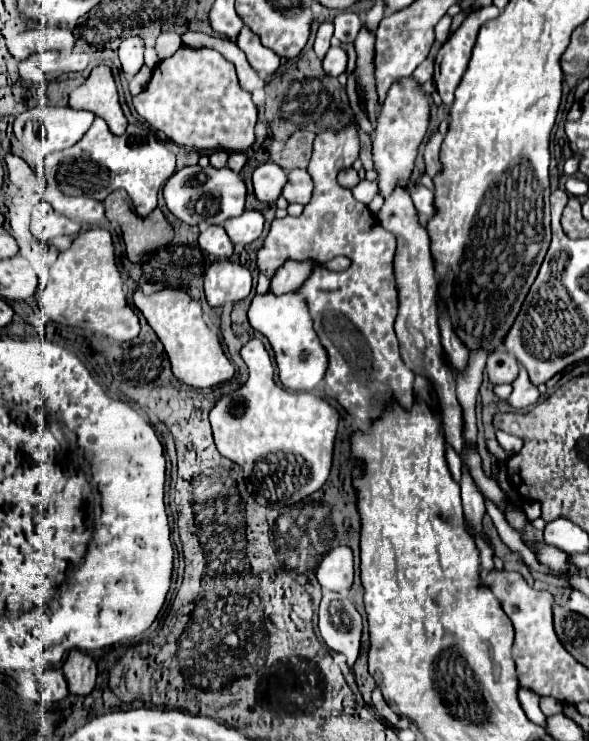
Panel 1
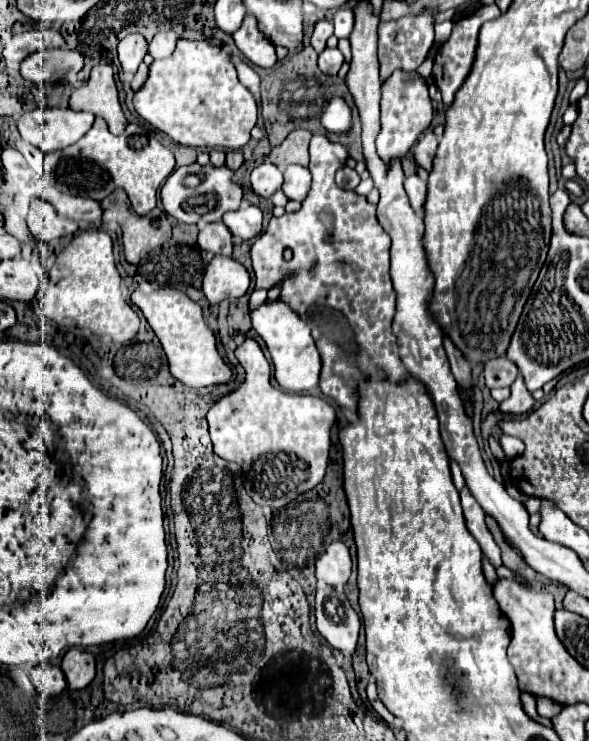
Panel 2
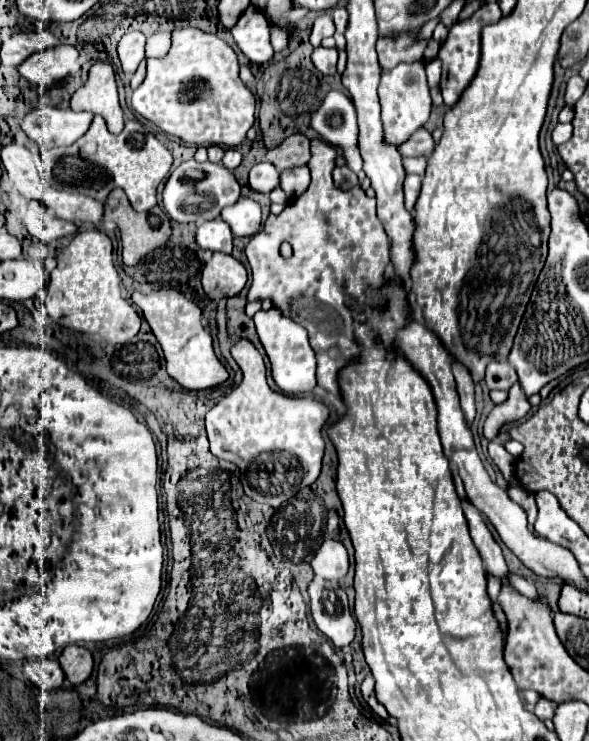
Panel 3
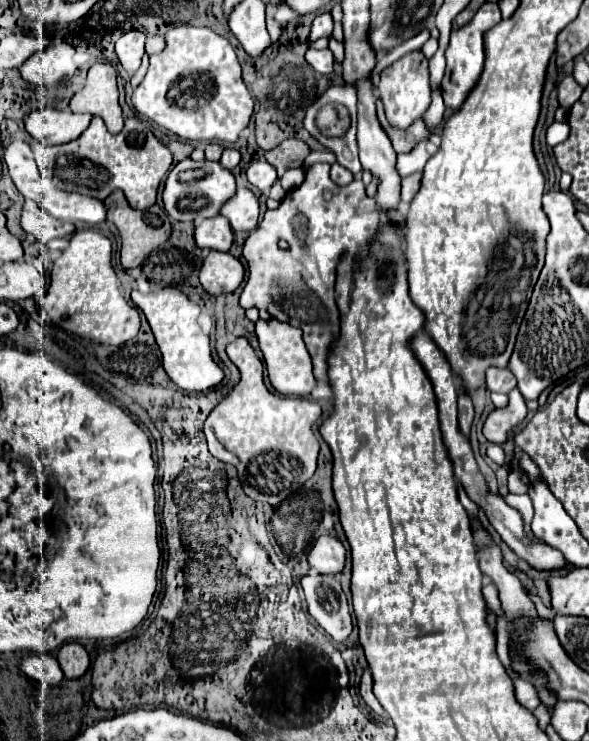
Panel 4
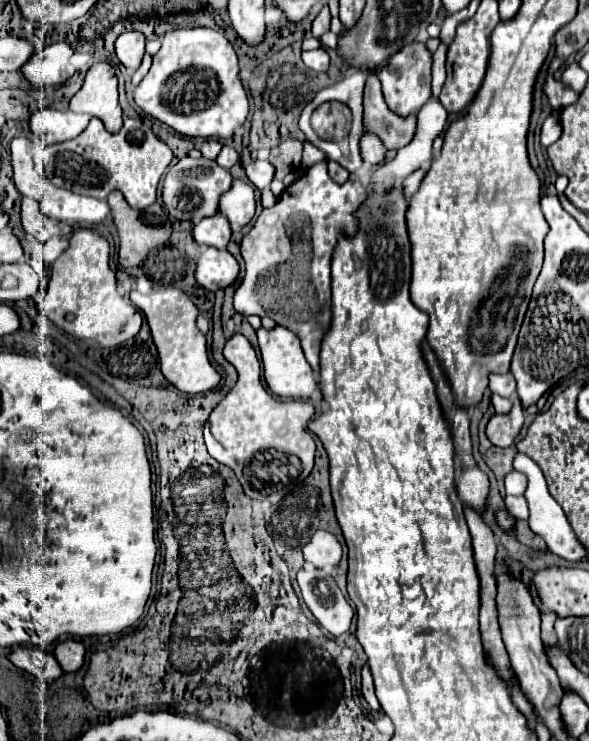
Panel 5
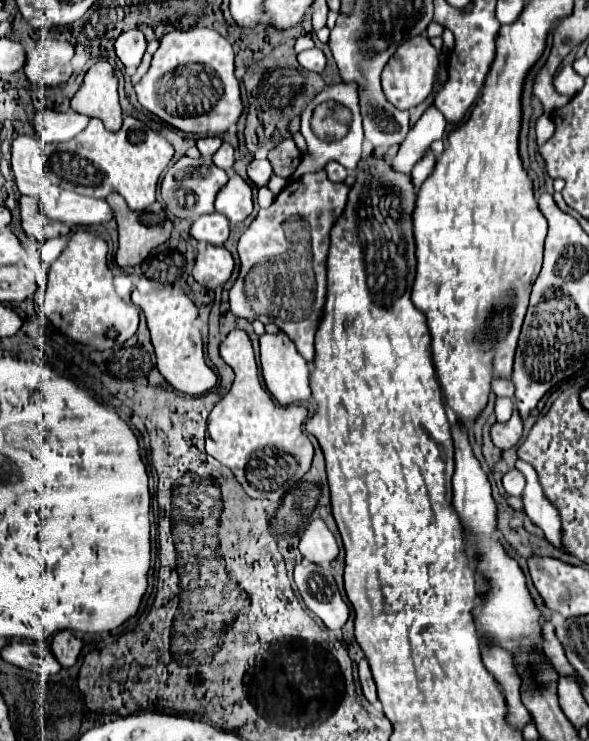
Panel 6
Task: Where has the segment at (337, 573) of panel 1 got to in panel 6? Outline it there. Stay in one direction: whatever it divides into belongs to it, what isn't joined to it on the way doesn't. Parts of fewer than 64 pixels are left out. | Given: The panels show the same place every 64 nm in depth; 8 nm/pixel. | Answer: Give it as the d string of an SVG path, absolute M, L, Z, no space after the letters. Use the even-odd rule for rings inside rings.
M310 520L302 538L300 538L300 552L306 560L326 566L338 556L338 544L334 534L326 528L322 520Z

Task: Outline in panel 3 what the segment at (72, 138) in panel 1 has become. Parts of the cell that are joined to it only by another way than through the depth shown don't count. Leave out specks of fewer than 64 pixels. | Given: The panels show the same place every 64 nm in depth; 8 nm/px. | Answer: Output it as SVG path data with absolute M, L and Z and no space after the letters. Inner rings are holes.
M44 106L24 116L22 130L40 148L70 146L88 132L92 118L94 114L90 112L74 112Z

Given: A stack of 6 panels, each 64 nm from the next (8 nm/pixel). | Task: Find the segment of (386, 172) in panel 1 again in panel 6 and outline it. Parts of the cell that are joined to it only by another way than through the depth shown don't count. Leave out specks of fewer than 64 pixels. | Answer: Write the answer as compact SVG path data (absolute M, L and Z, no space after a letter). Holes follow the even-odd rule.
M418 36L398 46L394 56L388 60L388 64L382 70L382 88L388 102L394 104L398 110L410 110L422 104L432 92L436 66L438 66L438 50L428 42L428 38Z

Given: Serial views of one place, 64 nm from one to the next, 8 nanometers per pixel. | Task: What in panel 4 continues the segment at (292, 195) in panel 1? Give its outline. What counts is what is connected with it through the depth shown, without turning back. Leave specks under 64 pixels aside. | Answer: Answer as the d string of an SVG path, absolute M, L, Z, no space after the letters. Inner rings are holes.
M302 167L288 170L278 182L286 192L299 187L305 180L307 169Z

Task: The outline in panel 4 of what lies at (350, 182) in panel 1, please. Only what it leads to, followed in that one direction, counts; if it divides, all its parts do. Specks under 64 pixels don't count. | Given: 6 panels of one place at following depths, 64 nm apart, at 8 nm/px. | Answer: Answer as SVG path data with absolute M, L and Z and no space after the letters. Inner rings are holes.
M332 164L330 174L332 174L332 180L334 180L338 186L348 186L348 184L354 180L354 174L352 174L350 170L346 170L344 166L340 166L340 164Z

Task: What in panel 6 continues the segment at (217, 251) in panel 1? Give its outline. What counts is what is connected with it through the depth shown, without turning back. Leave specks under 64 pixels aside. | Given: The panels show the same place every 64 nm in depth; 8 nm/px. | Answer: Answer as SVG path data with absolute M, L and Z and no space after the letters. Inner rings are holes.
M206 214L202 218L198 218L192 224L190 234L198 240L198 242L206 242L212 246L222 246L228 240L230 234L230 224L228 218L224 214Z

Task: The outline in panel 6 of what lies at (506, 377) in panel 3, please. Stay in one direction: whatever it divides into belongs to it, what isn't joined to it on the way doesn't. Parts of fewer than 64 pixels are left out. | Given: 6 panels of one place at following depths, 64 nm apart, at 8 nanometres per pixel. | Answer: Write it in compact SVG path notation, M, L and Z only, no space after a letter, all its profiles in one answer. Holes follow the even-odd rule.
M494 378L492 380L492 392L496 396L508 396L512 398L514 396L514 384L510 378Z

